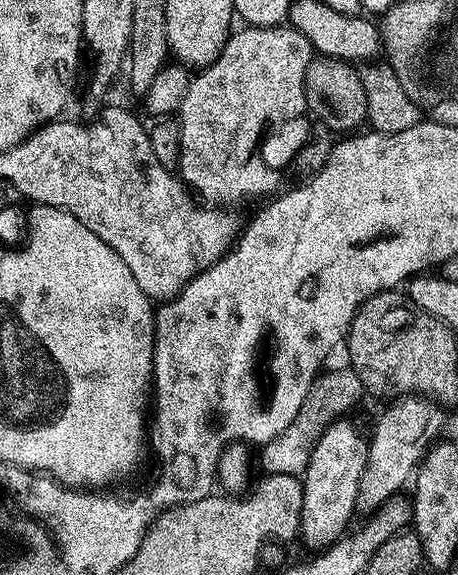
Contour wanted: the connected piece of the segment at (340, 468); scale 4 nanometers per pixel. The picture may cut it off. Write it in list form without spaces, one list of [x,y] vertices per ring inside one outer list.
[[[340,418],[330,425],[308,458],[308,466],[302,473],[302,517],[298,522],[300,540],[310,548],[325,550],[341,540],[350,524],[350,514],[356,510],[360,474],[364,474],[368,444],[346,421]]]

